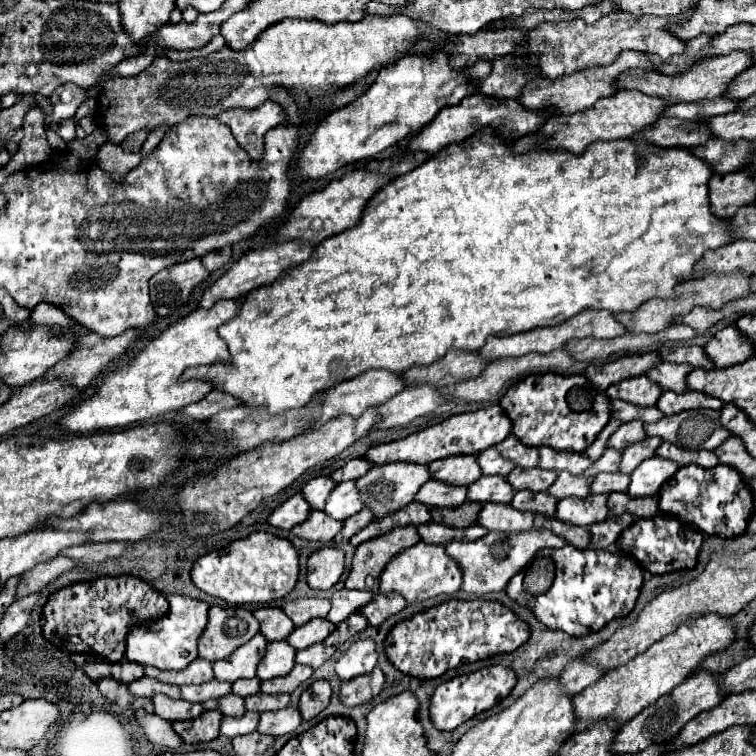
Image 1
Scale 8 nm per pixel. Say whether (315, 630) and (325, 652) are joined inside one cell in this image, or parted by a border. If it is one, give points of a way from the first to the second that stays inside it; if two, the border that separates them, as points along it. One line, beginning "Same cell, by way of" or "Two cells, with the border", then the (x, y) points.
Two cells, with the border (296, 651), (305, 650), (305, 648), (309, 648), (309, 646), (314, 646), (318, 643), (323, 643)

